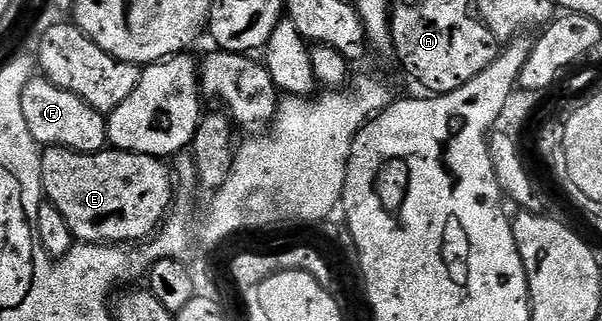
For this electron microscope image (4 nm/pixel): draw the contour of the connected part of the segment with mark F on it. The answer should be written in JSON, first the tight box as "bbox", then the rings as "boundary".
{"bbox":[23,74,109,152],"boundary":[[[34,74],[23,86],[23,119],[27,121],[27,130],[35,138],[38,146],[66,148],[76,152],[104,152],[109,144],[109,126],[106,117],[99,110],[87,106],[83,98],[71,94],[52,84],[40,74]]]}

